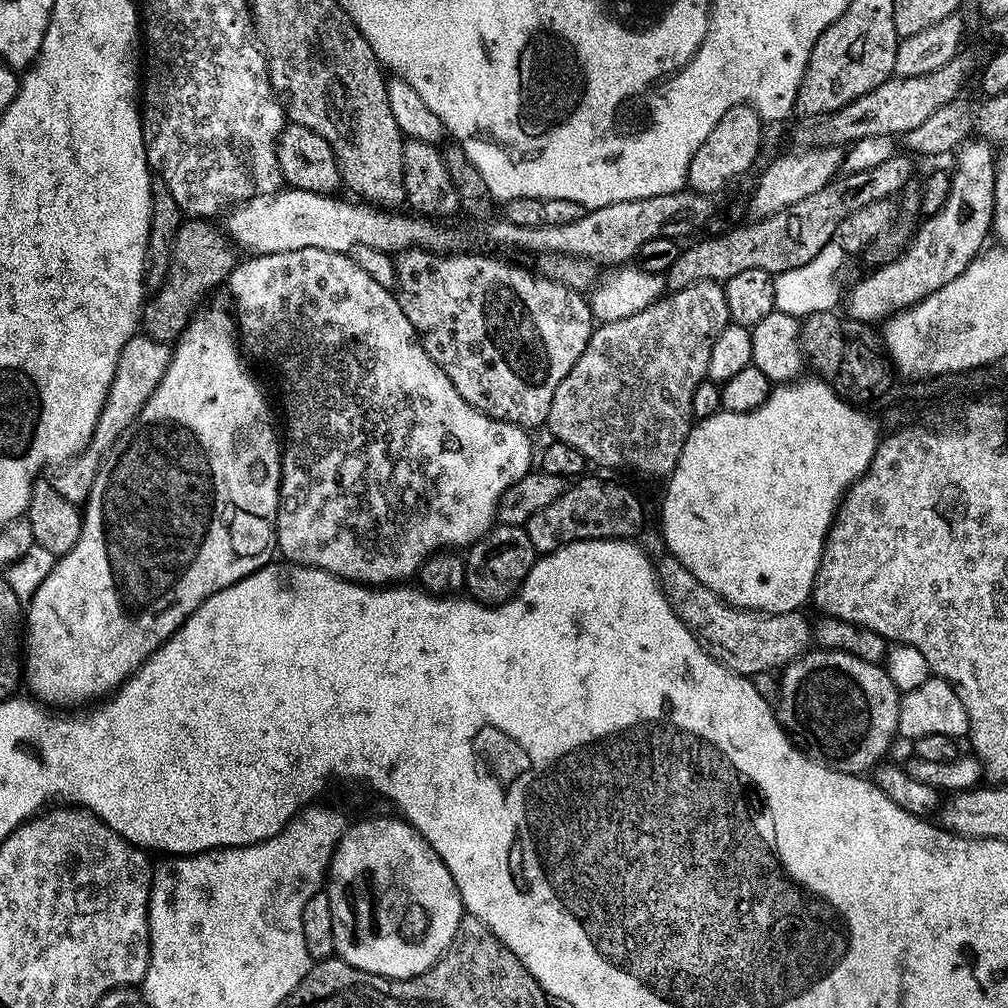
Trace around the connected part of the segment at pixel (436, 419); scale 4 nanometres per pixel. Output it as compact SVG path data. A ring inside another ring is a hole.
M294 250L290 254L257 256L246 262L237 263L226 285L227 291L232 291L232 300L240 311L238 336L247 351L249 348L258 359L265 360L281 376L280 384L284 387L282 424L286 429L287 443L282 448L280 465L282 507L276 516L279 555L284 555L281 557L287 563L301 568L317 568L340 580L349 580L351 584L381 589L411 581L408 579L411 576L413 579L420 567L437 552L462 550L460 548L468 550L479 543L497 523L501 498L533 471L534 462L528 459L528 445L534 442L533 437L516 424L491 420L473 405L468 405L459 396L446 373L428 357L415 326L403 313L397 293L370 278L351 255L330 250Z

